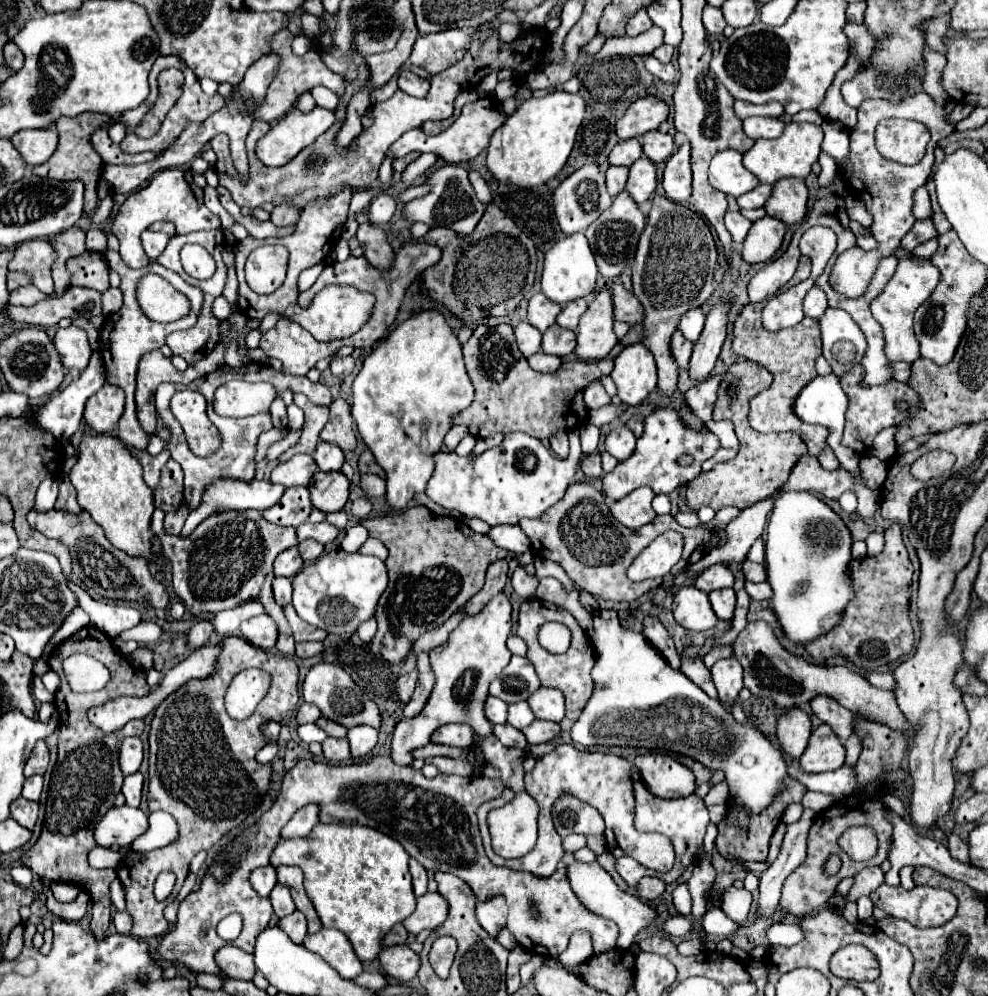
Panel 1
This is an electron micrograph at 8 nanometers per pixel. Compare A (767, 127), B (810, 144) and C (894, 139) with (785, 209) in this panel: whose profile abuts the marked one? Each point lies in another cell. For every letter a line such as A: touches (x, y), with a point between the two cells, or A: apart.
A: apart
B: touches (788, 177)
C: apart

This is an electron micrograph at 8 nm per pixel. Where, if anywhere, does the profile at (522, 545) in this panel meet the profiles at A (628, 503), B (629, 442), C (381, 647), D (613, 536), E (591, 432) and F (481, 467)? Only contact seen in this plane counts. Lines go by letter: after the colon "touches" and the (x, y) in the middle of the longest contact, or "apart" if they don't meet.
A: apart
B: apart
C: touches (495, 544)
D: touches (526, 535)
E: apart
F: touches (504, 524)

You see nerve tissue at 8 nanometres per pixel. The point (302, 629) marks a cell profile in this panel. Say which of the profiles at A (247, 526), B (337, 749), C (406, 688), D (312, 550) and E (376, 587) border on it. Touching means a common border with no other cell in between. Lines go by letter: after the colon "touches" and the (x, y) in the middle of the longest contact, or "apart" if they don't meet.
A: touches (289, 625)
B: apart
C: apart
D: apart
E: touches (306, 621)

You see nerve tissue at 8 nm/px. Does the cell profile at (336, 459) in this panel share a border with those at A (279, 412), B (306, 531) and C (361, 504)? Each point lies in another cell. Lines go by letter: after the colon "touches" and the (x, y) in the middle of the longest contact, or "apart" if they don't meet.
A: apart
B: apart
C: apart

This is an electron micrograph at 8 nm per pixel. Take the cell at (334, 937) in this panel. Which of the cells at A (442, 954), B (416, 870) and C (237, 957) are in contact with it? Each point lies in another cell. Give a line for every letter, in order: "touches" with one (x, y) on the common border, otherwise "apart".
A: apart
B: apart
C: apart

